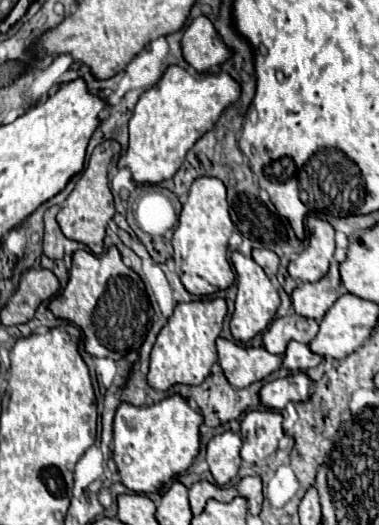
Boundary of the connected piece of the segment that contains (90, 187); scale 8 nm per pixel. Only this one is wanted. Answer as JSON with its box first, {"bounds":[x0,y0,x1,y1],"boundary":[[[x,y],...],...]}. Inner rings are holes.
{"bounds":[56,141,120,255],"boundary":[[[104,141],[94,149],[94,153],[88,161],[88,167],[80,173],[80,179],[76,181],[74,191],[68,195],[68,199],[64,201],[64,205],[56,217],[62,233],[72,241],[78,241],[78,243],[84,243],[86,247],[90,247],[90,251],[94,255],[102,253],[104,231],[106,231],[108,221],[114,217],[114,199],[112,199],[112,193],[108,187],[108,177],[106,177],[108,165],[110,165],[110,159],[114,153],[120,153],[118,141]]]}

